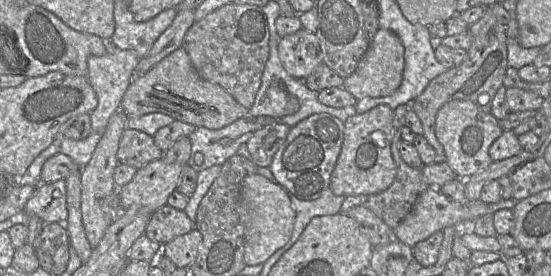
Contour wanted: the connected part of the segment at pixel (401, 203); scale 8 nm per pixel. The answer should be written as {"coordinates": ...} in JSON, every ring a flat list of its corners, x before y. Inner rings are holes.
{"coordinates":[[399,105,394,112,394,137,391,144,391,152,394,162,397,166,397,174,393,184,383,192,369,195,354,195,347,196,341,205,339,213,346,213,353,207,363,206,375,215,381,218,392,230,394,230,407,216,412,209,418,196,428,189,430,186,427,184,421,169,412,168,406,164,399,151,399,143,402,141,401,131,405,126,406,112,410,109,409,105]]}

